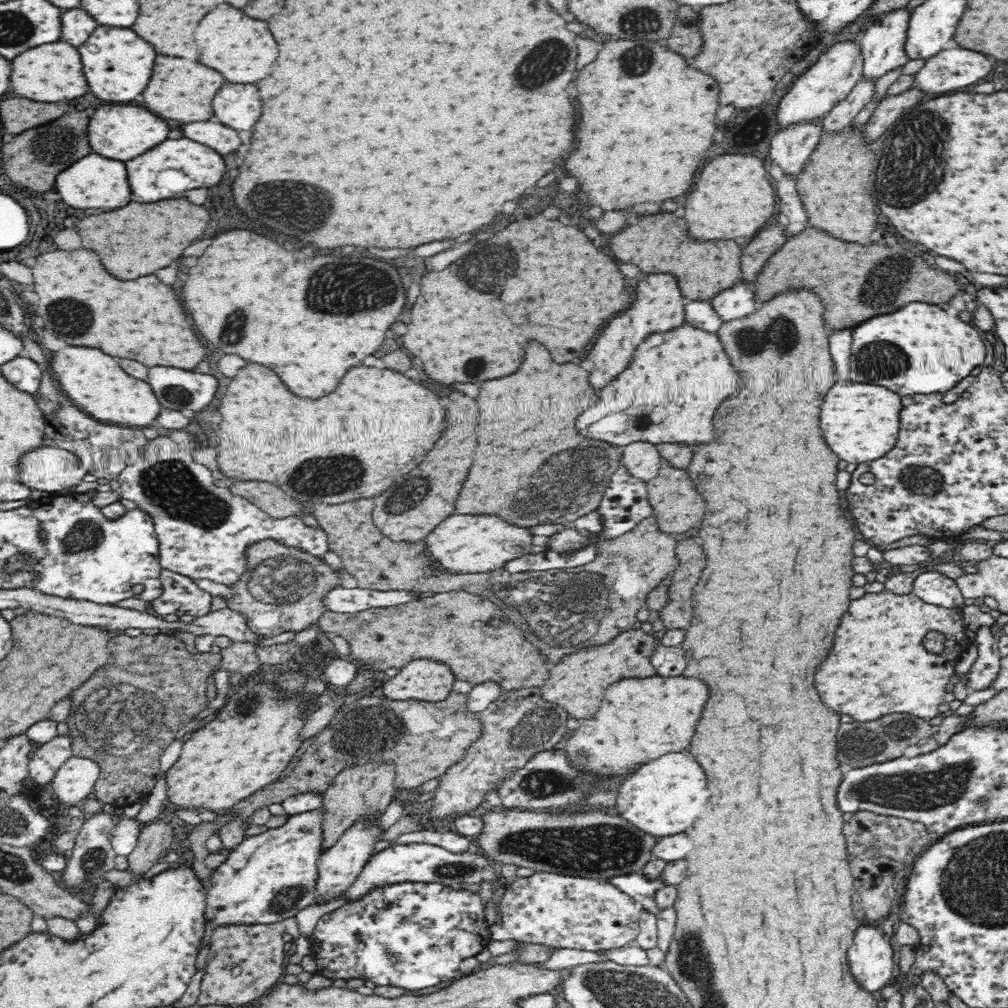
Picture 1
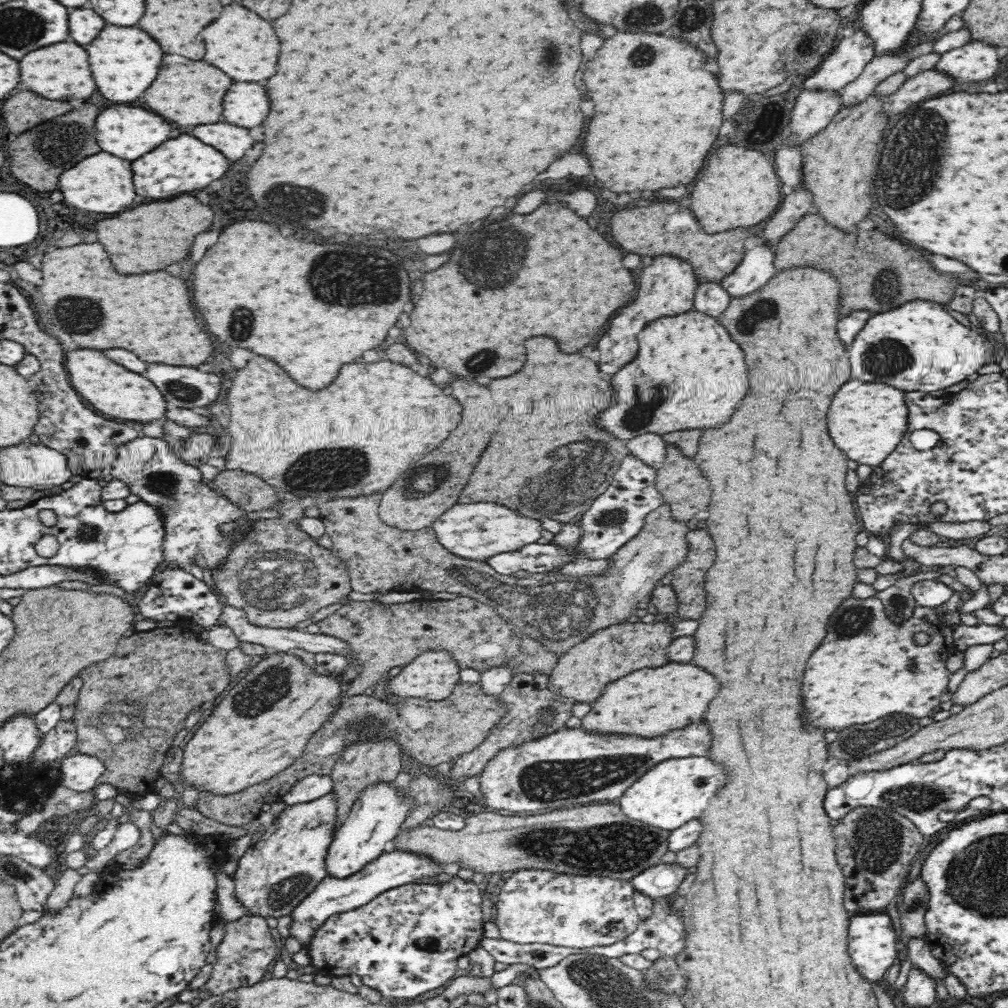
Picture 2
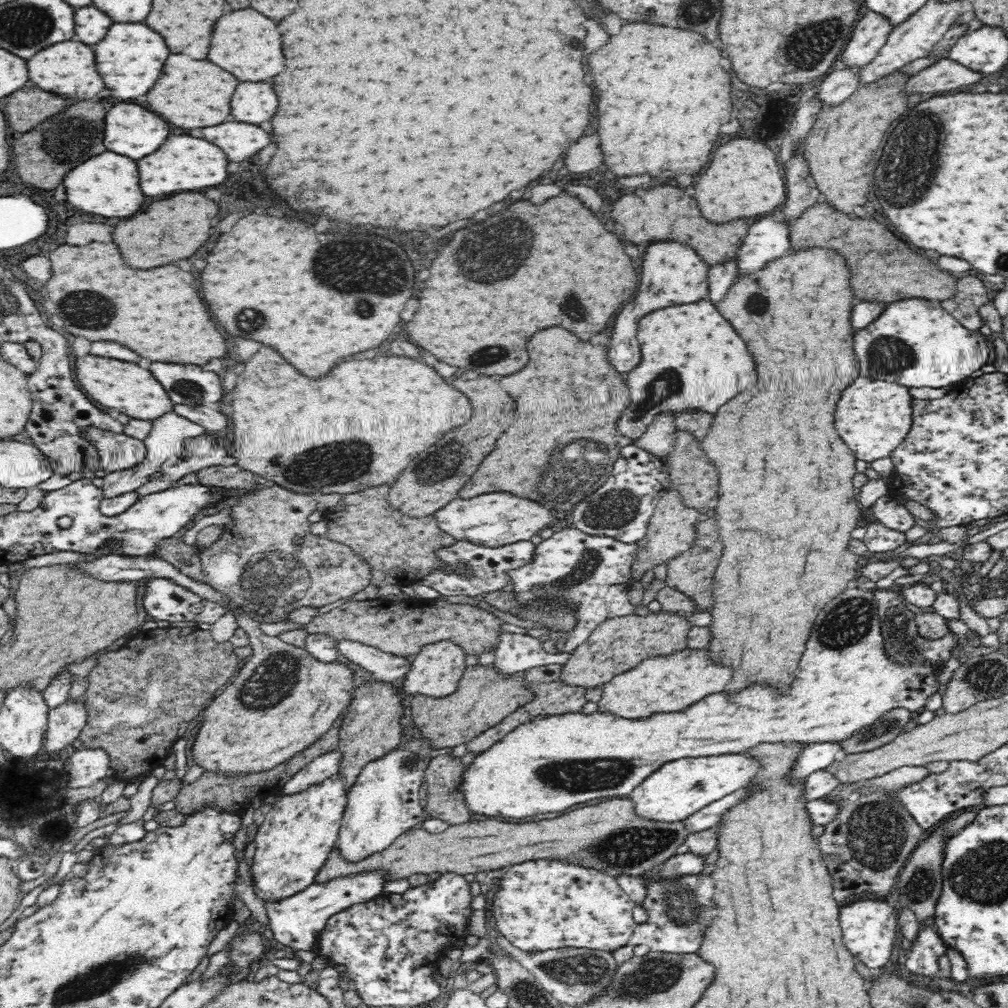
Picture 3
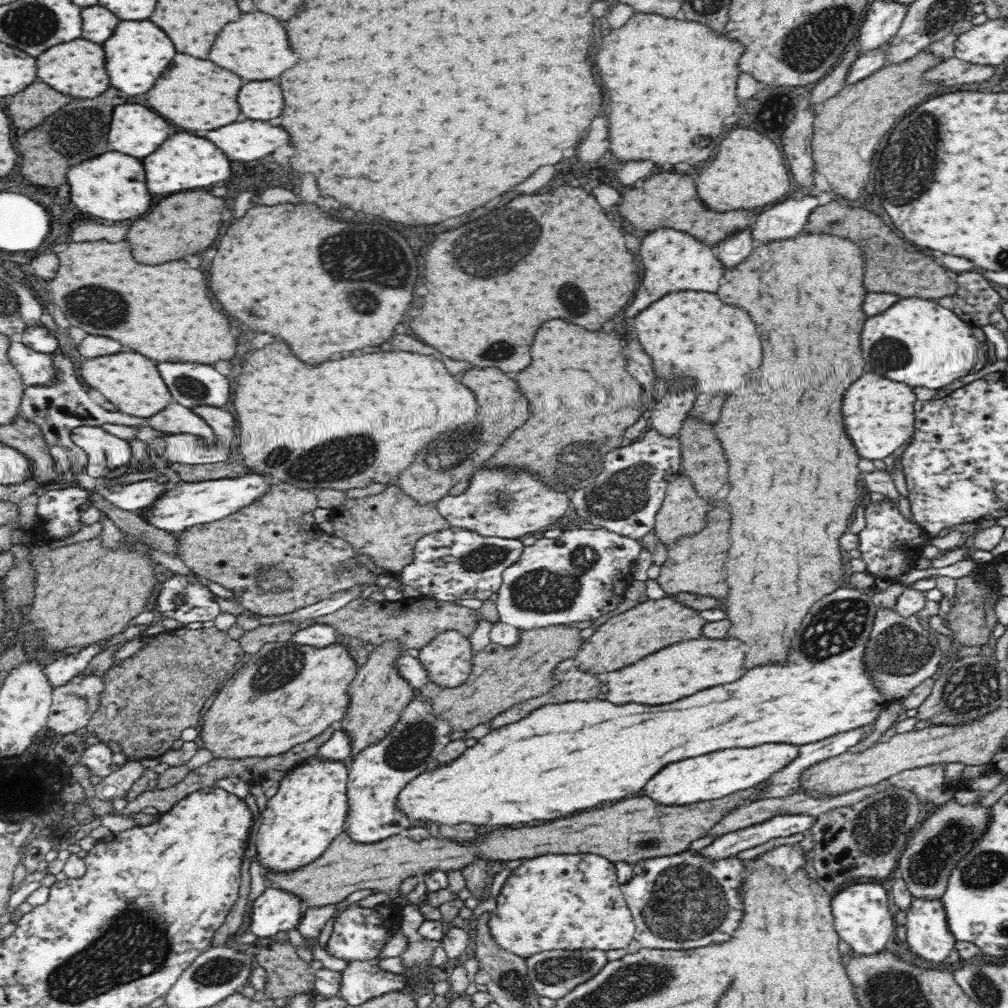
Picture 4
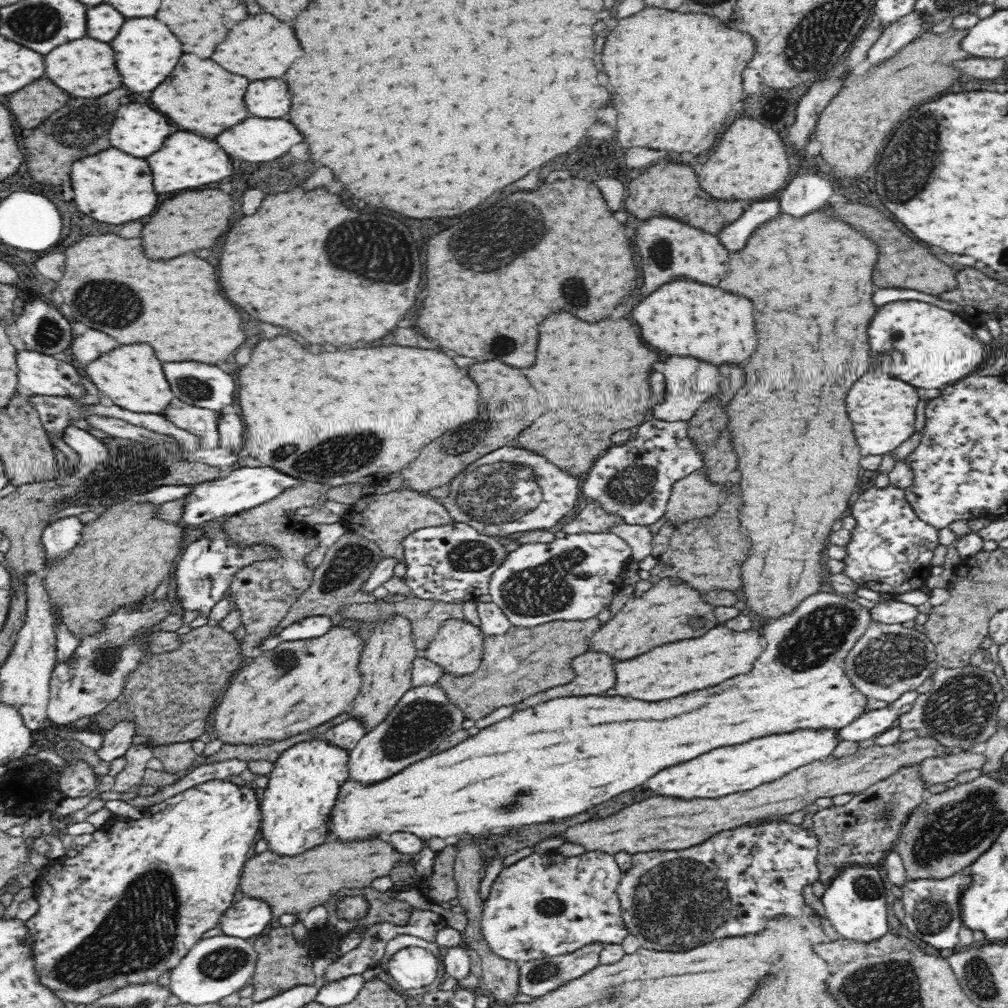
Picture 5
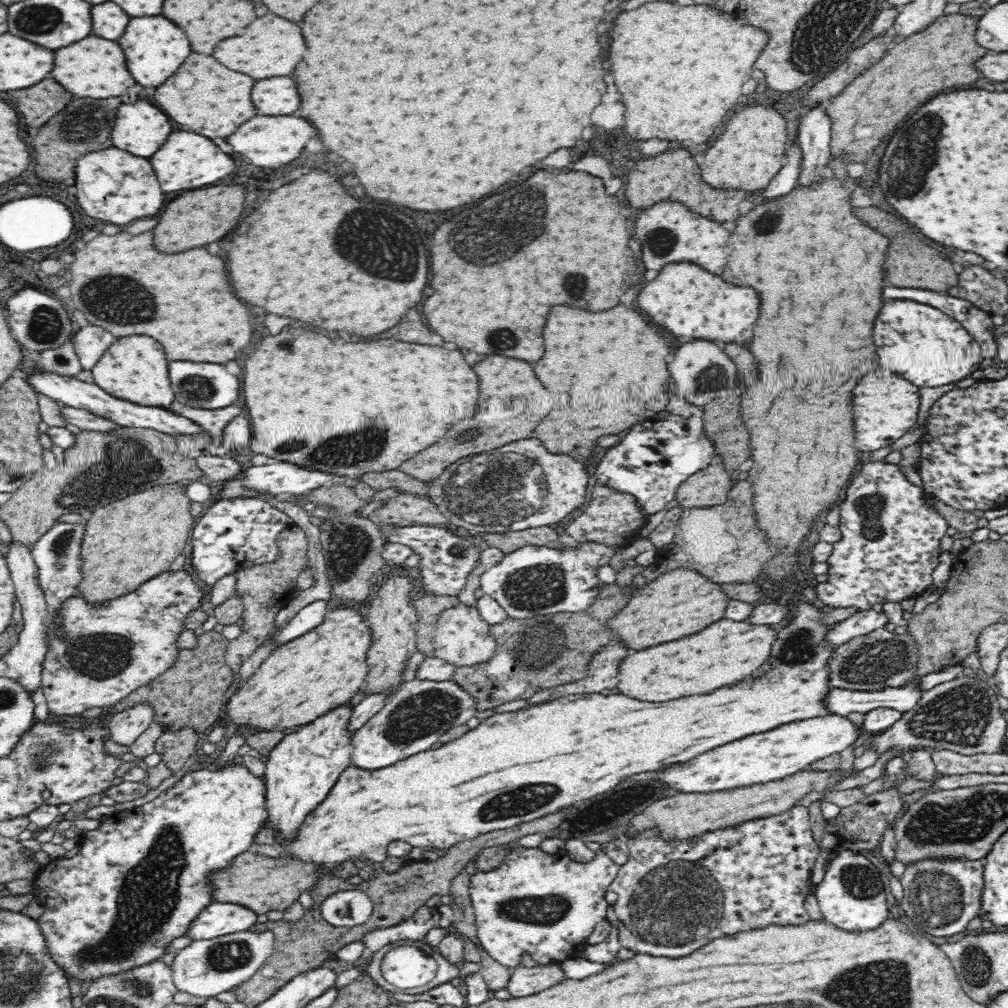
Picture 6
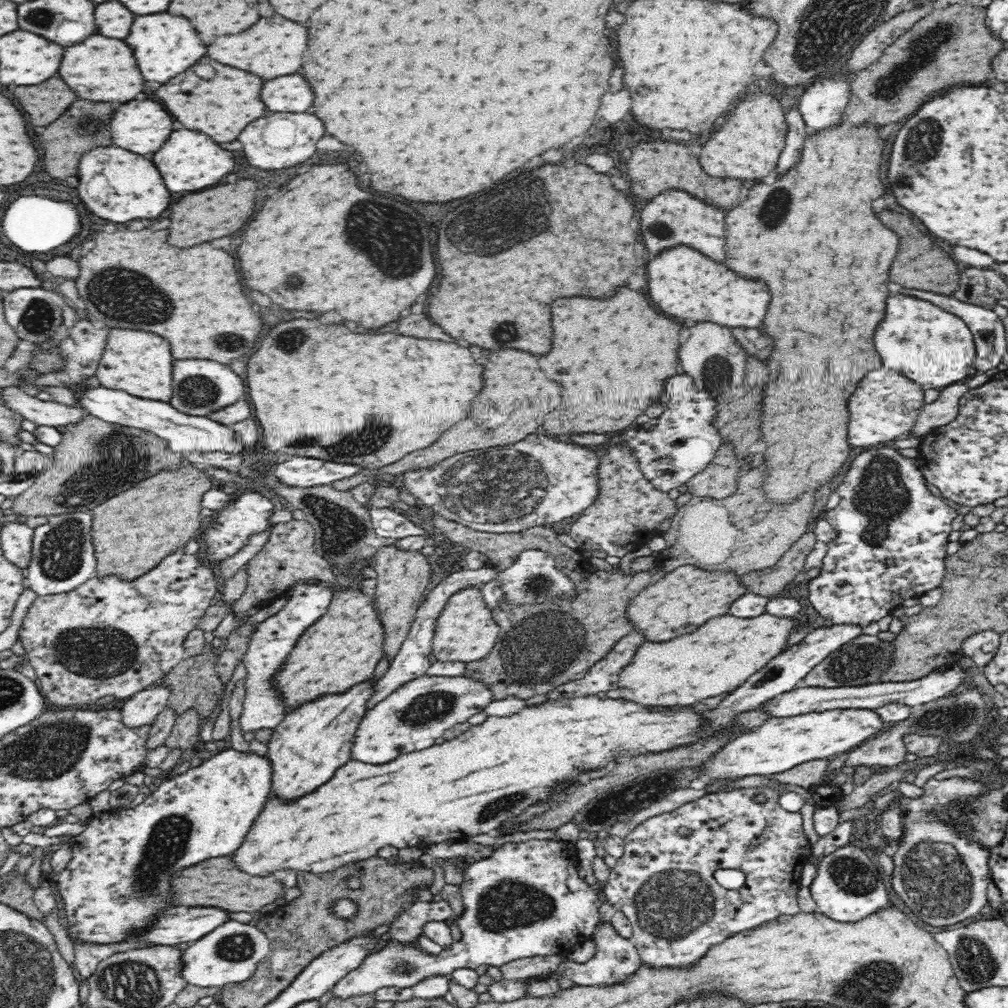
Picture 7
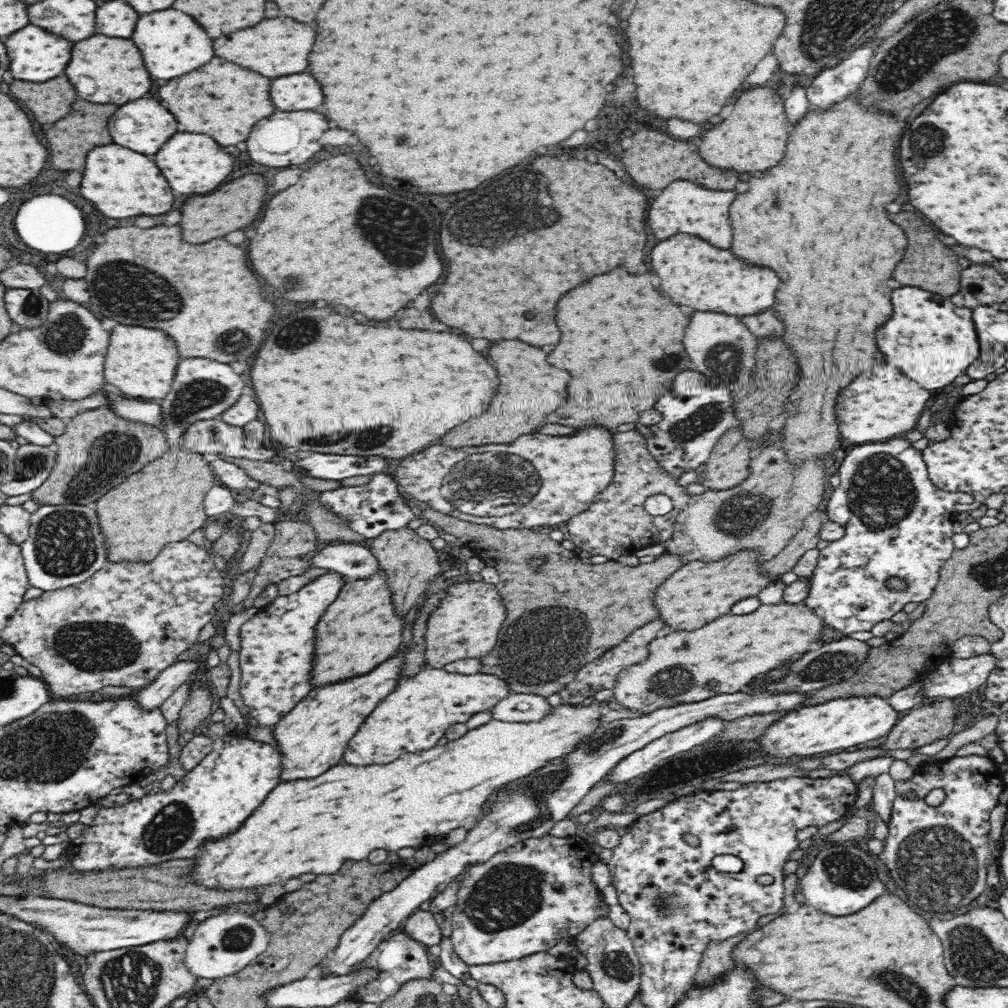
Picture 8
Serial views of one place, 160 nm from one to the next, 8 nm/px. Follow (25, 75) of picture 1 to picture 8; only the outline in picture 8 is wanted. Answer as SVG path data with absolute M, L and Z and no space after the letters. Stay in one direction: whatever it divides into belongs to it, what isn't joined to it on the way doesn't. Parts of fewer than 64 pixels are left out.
M90 36L72 46L72 58L64 70L72 82L76 94L88 102L96 104L126 104L130 100L142 98L150 90L150 74L142 64L138 48L132 40L112 38L112 36Z

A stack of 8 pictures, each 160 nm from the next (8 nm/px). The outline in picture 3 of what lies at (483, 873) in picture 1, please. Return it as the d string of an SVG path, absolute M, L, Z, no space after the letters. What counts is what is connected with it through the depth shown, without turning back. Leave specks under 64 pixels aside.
M368 869L364 872L334 877L325 883L310 884L306 890L290 896L290 898L264 904L270 930L274 938L284 944L288 951L306 950L306 952L310 952L330 916L344 912L354 904L364 904L378 898L384 892L386 883L390 881L390 873L386 869Z

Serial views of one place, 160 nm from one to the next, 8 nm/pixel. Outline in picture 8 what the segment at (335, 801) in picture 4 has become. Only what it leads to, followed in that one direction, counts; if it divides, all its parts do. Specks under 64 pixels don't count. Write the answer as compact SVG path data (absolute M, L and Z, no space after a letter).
M398 652L394 660L386 660L370 674L348 679L338 684L330 684L310 692L276 722L273 728L282 764L280 778L284 782L308 780L322 776L334 765L344 761L344 752L350 739L361 727L364 719L378 706L378 703L394 690L397 676L402 668L403 652Z

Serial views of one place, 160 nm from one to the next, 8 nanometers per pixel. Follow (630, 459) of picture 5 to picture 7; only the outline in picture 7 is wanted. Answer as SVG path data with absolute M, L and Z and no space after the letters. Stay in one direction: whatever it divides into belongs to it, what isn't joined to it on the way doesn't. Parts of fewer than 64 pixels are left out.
M683 373L666 380L665 388L662 398L658 399L664 405L664 412L648 424L629 426L616 441L629 448L643 478L655 490L668 493L706 470L723 441L711 422L715 413L714 398L707 392L696 390L692 379Z

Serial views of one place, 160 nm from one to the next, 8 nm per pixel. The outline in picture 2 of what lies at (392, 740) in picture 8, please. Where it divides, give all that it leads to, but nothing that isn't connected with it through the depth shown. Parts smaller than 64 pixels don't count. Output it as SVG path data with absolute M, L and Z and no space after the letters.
M378 782L366 788L358 796L353 812L350 812L346 822L335 829L324 861L327 876L344 880L358 874L371 860L384 852L384 844L388 840L392 841L398 836L406 815L414 808L414 800L411 800L408 794L404 798L399 798L392 784Z

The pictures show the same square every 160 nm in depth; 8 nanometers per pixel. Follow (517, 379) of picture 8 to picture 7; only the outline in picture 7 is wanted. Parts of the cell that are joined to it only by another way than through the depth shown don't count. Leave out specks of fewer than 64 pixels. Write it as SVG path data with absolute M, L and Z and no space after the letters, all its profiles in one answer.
M514 350L492 352L482 372L484 388L472 406L474 416L468 416L466 420L458 420L458 424L454 424L448 432L444 432L444 436L432 446L411 452L398 462L380 468L380 473L404 475L408 470L434 468L456 454L509 446L532 434L538 426L542 426L544 416L560 404L558 384L546 380L546 376L542 376L542 370L538 368L536 358L534 360L532 358L534 356L526 356L526 352L514 352Z

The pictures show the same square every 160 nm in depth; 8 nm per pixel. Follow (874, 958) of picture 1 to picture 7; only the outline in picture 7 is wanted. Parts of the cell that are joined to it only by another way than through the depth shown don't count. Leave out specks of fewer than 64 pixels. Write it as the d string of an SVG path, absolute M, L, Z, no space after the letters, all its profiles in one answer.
M850 843L820 857L816 876L809 886L818 911L836 922L860 922L891 907L889 894L872 861L865 853L865 845L859 843Z

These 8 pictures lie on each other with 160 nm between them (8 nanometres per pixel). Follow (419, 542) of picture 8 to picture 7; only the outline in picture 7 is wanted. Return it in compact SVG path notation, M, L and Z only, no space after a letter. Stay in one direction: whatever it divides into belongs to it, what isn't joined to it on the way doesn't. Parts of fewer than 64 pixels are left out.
M394 544L381 548L372 562L372 568L377 573L373 595L377 619L383 628L383 659L392 661L410 634L416 612L424 601L424 592L430 581L432 569L424 554L418 551L398 551L398 548L394 548Z

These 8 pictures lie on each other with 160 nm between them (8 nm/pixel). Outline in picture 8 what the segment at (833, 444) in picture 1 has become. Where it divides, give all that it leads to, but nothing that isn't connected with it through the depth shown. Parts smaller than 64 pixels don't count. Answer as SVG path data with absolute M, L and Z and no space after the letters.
M876 368L872 370L872 374L858 376L858 380L854 380L854 384L850 384L850 388L846 388L846 392L842 392L842 396L838 398L838 420L840 420L842 436L850 444L882 443L904 436L916 428L916 422L922 416L924 406L930 398L928 390L924 390L916 382L912 384L912 380L908 380L904 374L896 370L894 370L894 386L886 386L886 380L890 378L884 376L890 374L884 372L874 374L874 372Z

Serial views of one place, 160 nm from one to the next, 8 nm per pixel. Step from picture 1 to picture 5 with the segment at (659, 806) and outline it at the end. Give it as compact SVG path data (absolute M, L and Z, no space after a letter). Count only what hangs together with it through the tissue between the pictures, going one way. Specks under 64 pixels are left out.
M798 730L792 734L764 736L744 744L720 747L702 753L685 763L664 768L652 776L646 784L646 798L660 795L676 799L714 799L722 796L752 790L764 783L772 782L787 772L808 764L813 760L826 758L840 742L835 737L837 730Z

